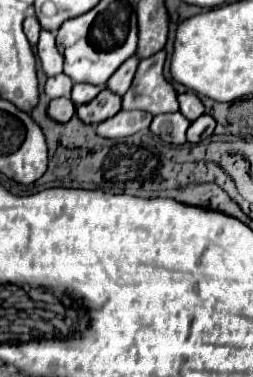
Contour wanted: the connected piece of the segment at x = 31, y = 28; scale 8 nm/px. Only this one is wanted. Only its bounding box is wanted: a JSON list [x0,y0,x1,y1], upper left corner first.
[24,17,40,47]

